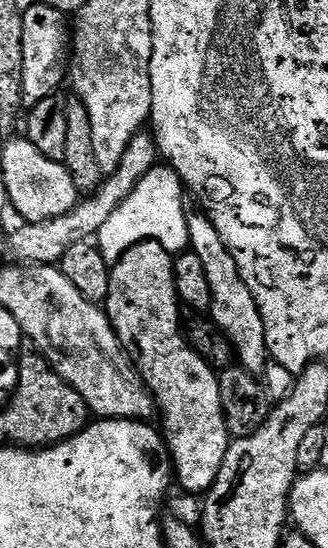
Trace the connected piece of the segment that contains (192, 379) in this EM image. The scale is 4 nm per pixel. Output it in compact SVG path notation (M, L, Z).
M140 241L138 245L130 247L109 270L109 274L111 275L111 287L109 288L107 299L103 302L103 308L105 314L109 317L109 321L113 325L113 330L117 332L118 339L121 340L121 348L128 353L129 360L137 366L138 371L141 373L141 378L144 379L149 390L153 393L156 412L159 414L159 417L161 413L161 421L165 424L163 436L166 445L169 446L169 456L171 458L176 484L178 481L178 483L189 493L204 495L208 493L211 486L215 483L215 479L219 475L219 467L223 467L223 459L229 450L231 438L229 436L228 425L224 419L223 403L220 402L220 383L218 381L218 374L198 355L198 353L196 353L196 351L194 351L194 349L190 349L189 342L185 339L183 332L183 316L181 317L183 309L177 300L175 279L173 278L173 258L174 254L168 253L157 241Z

